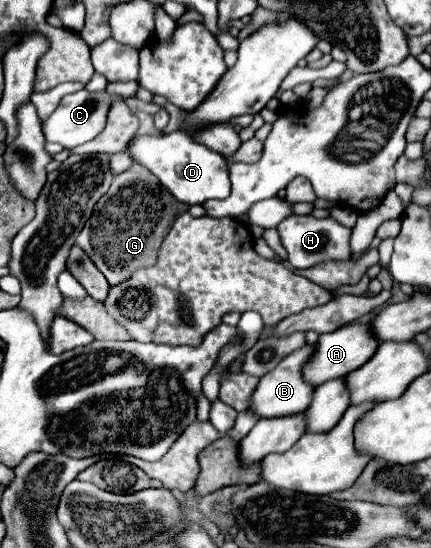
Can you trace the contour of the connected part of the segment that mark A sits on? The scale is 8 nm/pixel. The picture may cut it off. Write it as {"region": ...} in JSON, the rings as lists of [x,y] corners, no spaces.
{"region":[[[349,324],[349,326],[343,326],[335,332],[323,334],[323,336],[319,336],[319,340],[315,344],[315,354],[303,366],[303,378],[311,386],[319,386],[327,380],[347,376],[349,372],[363,366],[375,354],[377,346],[379,346],[379,342],[373,338],[367,324]]]}

